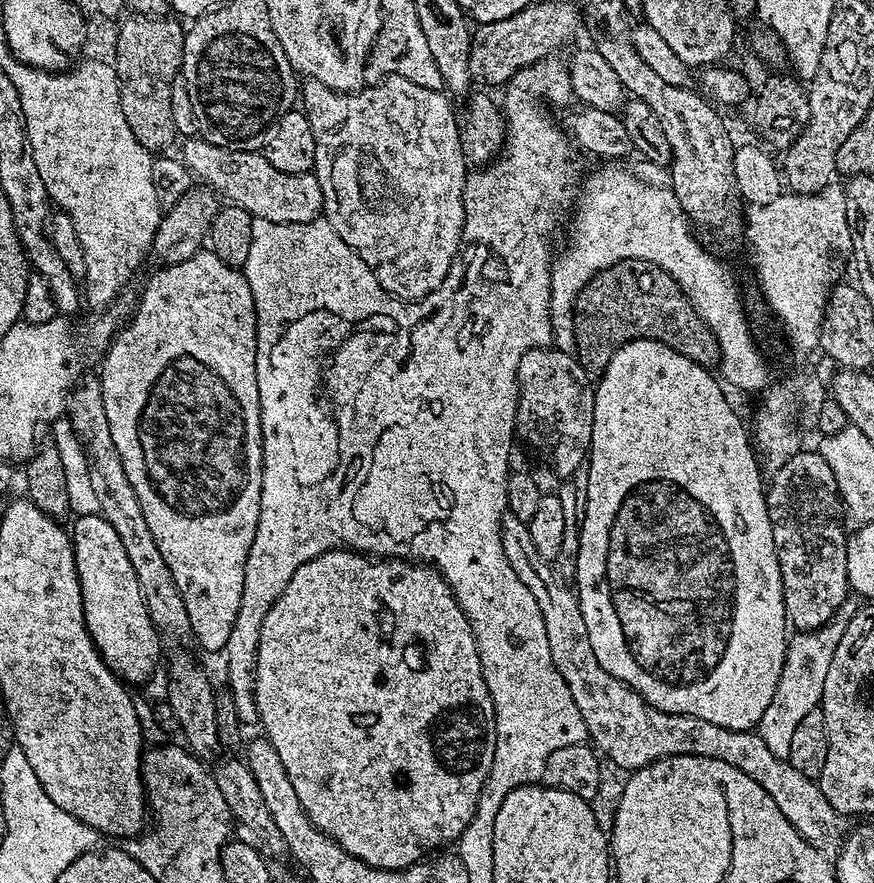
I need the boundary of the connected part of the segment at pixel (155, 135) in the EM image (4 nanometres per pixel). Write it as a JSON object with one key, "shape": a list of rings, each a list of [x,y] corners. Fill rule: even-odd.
{"shape":[[[114,44],[114,54],[116,54],[116,60],[114,60],[114,67],[116,70],[116,76],[120,83],[121,94],[121,106],[122,113],[126,116],[126,123],[130,126],[130,131],[134,138],[138,140],[139,144],[145,149],[151,152],[164,152],[164,150],[170,147],[174,140],[177,139],[176,128],[172,120],[172,107],[171,107],[171,88],[173,86],[174,79],[181,73],[183,62],[183,44]]]}

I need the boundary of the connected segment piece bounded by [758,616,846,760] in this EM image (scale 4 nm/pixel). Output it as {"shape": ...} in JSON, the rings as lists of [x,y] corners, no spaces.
{"shape":[[[835,617],[812,632],[795,633],[788,640],[782,674],[779,675],[774,698],[771,699],[770,706],[766,706],[766,714],[762,714],[758,725],[761,738],[770,748],[770,752],[779,759],[788,759],[790,738],[794,738],[794,730],[798,730],[798,722],[802,722],[806,714],[817,711],[819,707],[822,689],[830,670],[830,660],[834,658],[836,648],[842,642],[842,634],[846,627],[845,619],[841,618]]]}

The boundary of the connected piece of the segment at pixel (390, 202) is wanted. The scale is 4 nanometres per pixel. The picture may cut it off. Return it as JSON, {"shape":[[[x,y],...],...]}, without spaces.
{"shape":[[[387,76],[378,84],[365,86],[360,91],[355,92],[336,92],[330,86],[323,85],[316,80],[305,79],[302,84],[302,108],[307,113],[310,126],[313,128],[314,142],[317,144],[315,164],[324,164],[324,148],[340,148],[340,144],[352,142],[354,151],[357,153],[356,171],[354,178],[360,179],[364,184],[364,194],[366,198],[376,206],[376,228],[384,226],[384,240],[368,240],[363,235],[357,235],[349,239],[350,249],[357,252],[362,261],[366,262],[370,270],[378,278],[378,282],[389,292],[390,295],[396,296],[400,300],[418,300],[437,290],[441,286],[442,280],[446,278],[447,270],[457,259],[457,253],[460,251],[461,238],[464,224],[464,204],[463,192],[466,179],[466,147],[456,142],[456,128],[452,124],[438,124],[438,100],[427,85],[415,84],[407,78]]]}

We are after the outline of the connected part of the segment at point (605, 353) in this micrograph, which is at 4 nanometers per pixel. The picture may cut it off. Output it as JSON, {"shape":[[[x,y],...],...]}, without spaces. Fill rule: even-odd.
{"shape":[[[633,260],[620,261],[590,278],[588,284],[577,296],[573,320],[577,334],[574,356],[592,378],[599,378],[603,375],[612,355],[622,345],[640,339],[665,343],[678,354],[682,354],[707,369],[720,363],[719,342],[716,341],[716,336],[708,329],[706,322],[702,322],[702,318],[696,313],[695,306],[688,300],[688,296],[680,288],[678,282],[663,269],[652,264],[636,263]]]}

